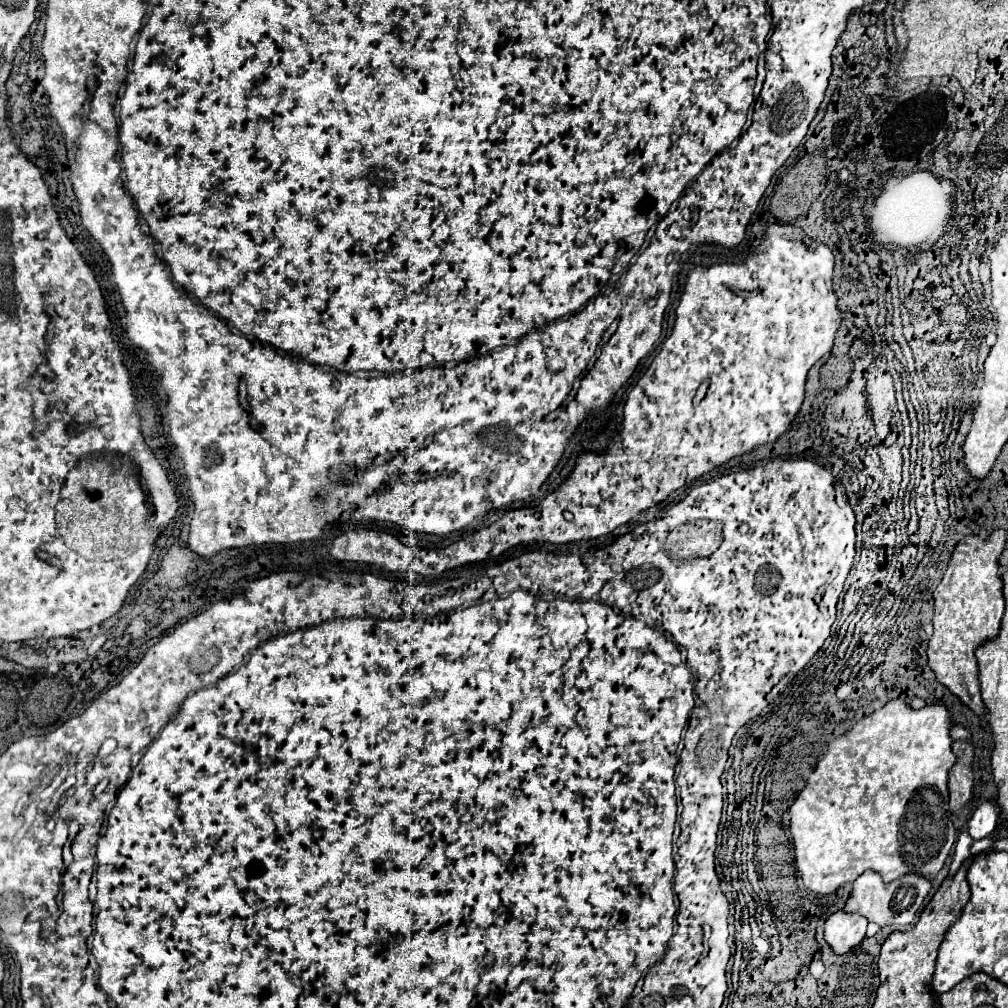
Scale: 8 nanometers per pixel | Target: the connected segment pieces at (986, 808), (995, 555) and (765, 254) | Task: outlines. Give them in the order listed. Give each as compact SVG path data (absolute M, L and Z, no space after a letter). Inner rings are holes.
M982 801L982 803L978 805L978 809L974 811L970 823L968 823L968 833L970 833L974 839L988 837L988 835L994 833L996 823L998 823L998 811L996 811L994 803L992 803L992 801Z
M992 529L986 539L980 539L978 535L966 535L954 549L952 559L948 563L948 569L940 581L940 585L934 591L934 635L928 643L928 665L936 673L936 679L946 685L954 695L962 699L974 713L982 715L986 713L984 703L980 699L980 683L978 683L978 665L974 651L984 641L998 635L1000 619L1004 615L1004 597L1002 597L1002 579L998 573L998 559L1006 545L1006 531L1004 529Z
M788 223L768 225L760 243L762 249L748 253L744 263L716 263L710 267L696 265L688 273L680 305L676 307L672 335L662 343L662 351L654 357L648 371L628 393L622 419L622 455L612 455L610 451L580 453L568 479L536 507L510 511L494 525L484 527L448 547L416 549L404 545L394 535L374 529L360 529L336 537L330 555L338 561L362 561L386 567L388 571L412 571L436 577L442 571L498 556L520 543L572 543L596 539L612 533L638 513L656 507L668 499L670 493L688 485L696 477L710 473L722 463L750 453L756 447L776 443L778 437L788 431L792 419L800 413L810 367L832 351L834 335L842 321L842 311L838 309L838 297L832 289L836 259L828 245L818 243L814 249L808 247L804 229ZM706 379L710 381L708 393L702 401L694 403L696 389Z

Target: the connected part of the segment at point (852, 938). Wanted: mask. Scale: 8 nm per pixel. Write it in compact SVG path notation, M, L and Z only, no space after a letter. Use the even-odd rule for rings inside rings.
M844 909L832 913L826 919L824 939L830 943L834 953L848 953L866 937L868 919L860 913L848 913Z

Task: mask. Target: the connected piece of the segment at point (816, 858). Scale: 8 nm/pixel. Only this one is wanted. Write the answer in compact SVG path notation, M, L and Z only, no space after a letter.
M892 699L828 745L806 787L788 807L796 869L810 891L830 895L866 869L880 873L886 883L912 871L936 877L956 843L948 811L948 773L956 763L950 727L952 715L944 703L912 709L906 701Z

